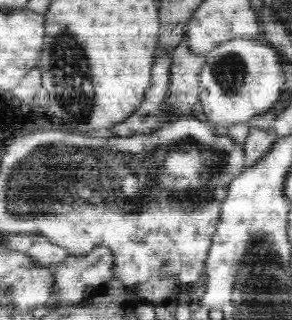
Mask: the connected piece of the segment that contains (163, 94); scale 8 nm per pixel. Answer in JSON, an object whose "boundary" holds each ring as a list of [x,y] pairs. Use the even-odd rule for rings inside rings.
{"boundary":[[[159,52],[158,58],[151,68],[150,86],[142,104],[122,124],[112,125],[109,129],[116,137],[127,137],[137,134],[154,133],[170,121],[176,120],[180,114],[169,110],[169,82],[172,53]]]}

